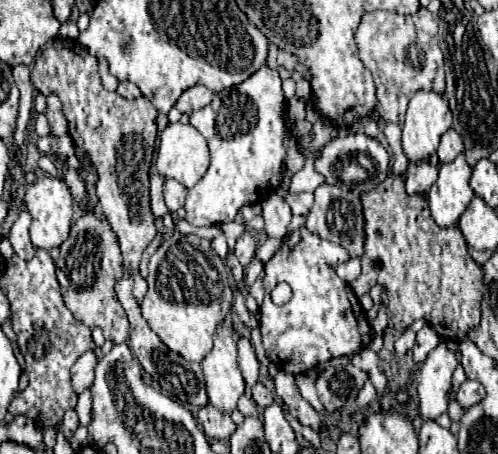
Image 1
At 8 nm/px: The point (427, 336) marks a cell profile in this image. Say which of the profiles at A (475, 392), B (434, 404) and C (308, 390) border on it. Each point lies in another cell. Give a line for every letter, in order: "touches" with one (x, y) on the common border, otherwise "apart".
A: apart
B: touches (429, 353)
C: apart

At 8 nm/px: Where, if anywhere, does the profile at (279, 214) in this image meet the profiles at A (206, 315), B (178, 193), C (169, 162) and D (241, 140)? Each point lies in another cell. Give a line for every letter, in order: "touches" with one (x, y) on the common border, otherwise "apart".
A: apart
B: apart
C: apart
D: touches (268, 196)

